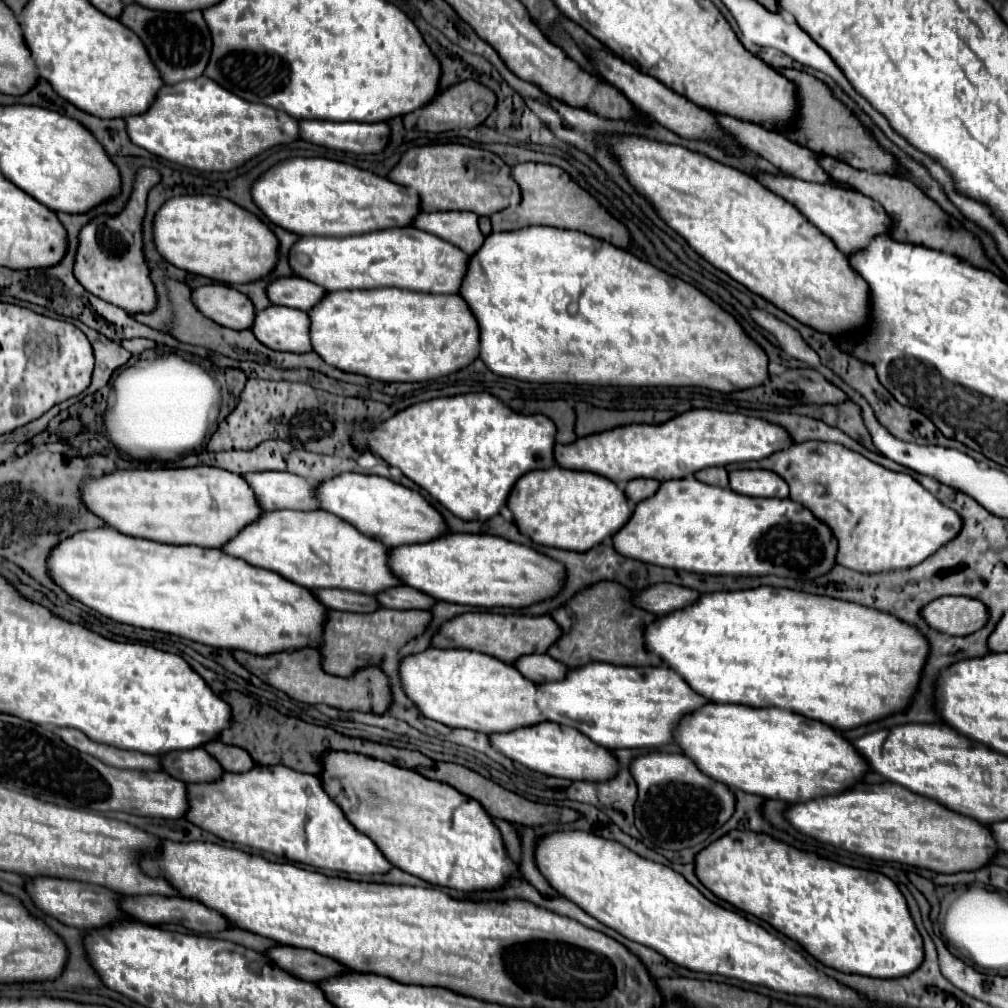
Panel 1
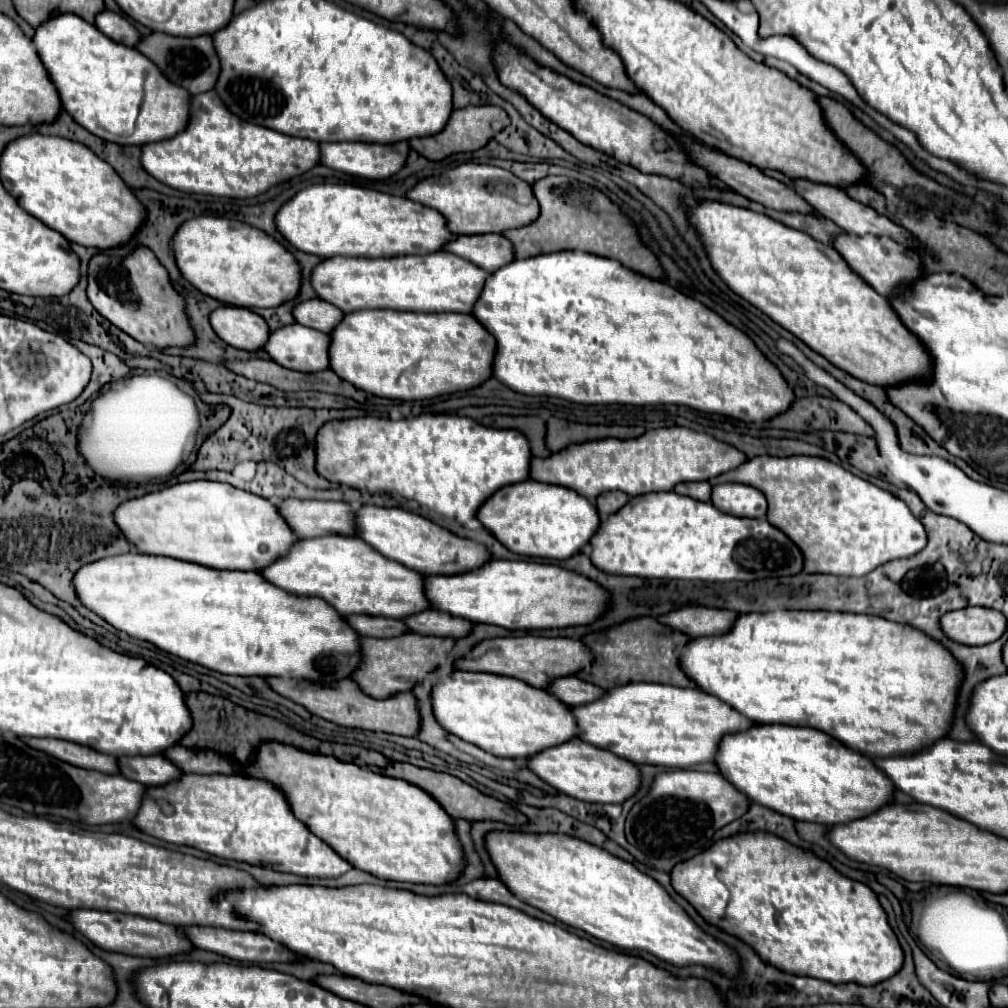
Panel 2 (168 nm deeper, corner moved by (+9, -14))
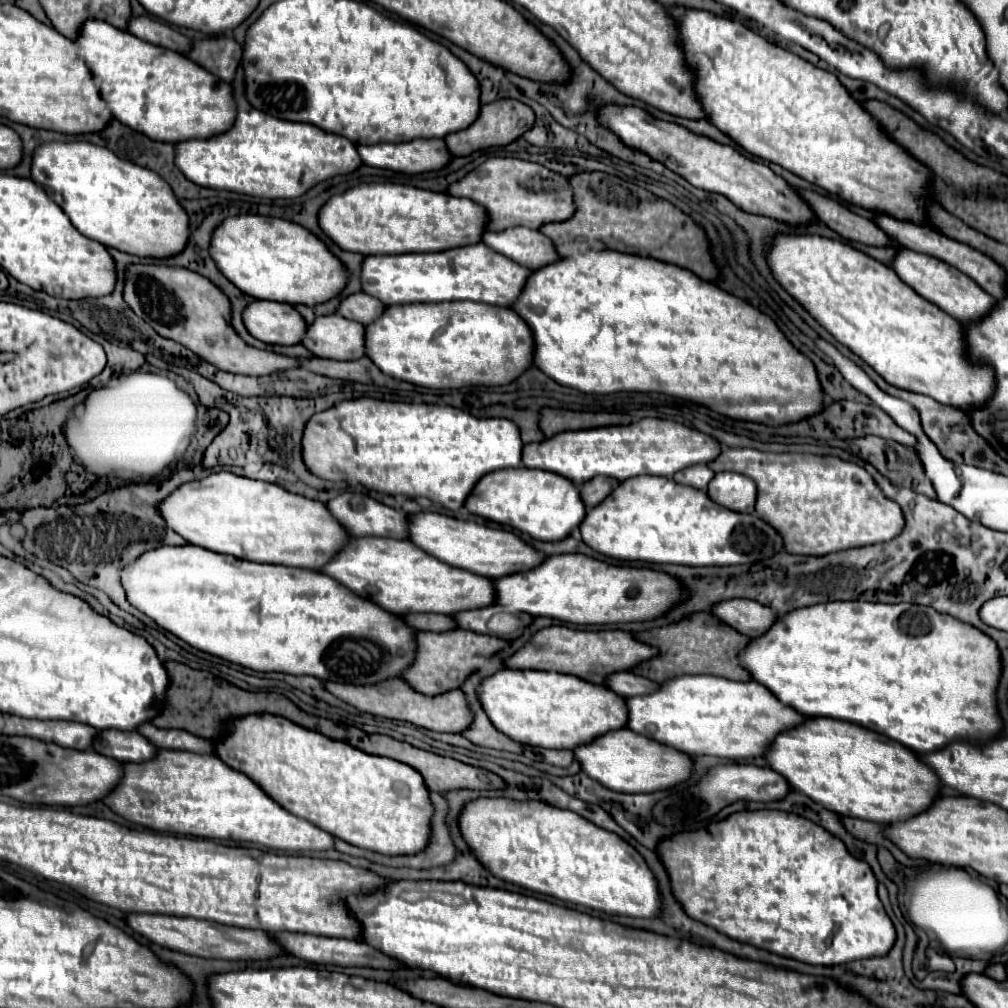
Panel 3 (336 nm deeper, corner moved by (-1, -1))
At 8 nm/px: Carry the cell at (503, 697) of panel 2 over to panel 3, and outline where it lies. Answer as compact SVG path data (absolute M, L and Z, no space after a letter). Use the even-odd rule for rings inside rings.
M502 669L492 677L484 679L480 685L480 701L490 717L490 721L510 739L534 745L534 747L548 747L548 749L576 749L576 745L592 743L596 737L626 727L628 713L626 713L626 699L614 693L604 685L594 685L574 675L562 673L542 673L542 671L516 671L516 669Z

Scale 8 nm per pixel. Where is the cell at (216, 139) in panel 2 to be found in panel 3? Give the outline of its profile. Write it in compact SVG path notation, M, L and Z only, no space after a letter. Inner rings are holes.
M234 81L234 95L238 103L238 117L230 131L216 135L212 139L190 139L176 145L176 165L196 185L210 187L210 189L224 189L240 195L250 195L250 197L264 197L264 199L296 199L306 191L310 191L314 185L336 175L352 173L362 165L356 145L350 143L346 137L326 133L310 123L282 121L278 117L270 117L268 113L254 109L246 101L242 93L242 85L238 81Z

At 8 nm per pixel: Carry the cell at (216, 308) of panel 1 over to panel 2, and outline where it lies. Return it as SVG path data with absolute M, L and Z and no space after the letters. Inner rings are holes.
M220 306L210 314L210 324L226 344L250 352L260 350L270 334L264 318L248 308Z

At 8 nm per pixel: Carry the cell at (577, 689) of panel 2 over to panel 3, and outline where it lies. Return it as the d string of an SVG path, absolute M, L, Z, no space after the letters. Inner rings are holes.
M614 673L608 679L608 687L612 691L616 691L622 697L636 697L636 695L646 695L646 693L656 693L656 689L660 689L658 683L634 675L634 673Z

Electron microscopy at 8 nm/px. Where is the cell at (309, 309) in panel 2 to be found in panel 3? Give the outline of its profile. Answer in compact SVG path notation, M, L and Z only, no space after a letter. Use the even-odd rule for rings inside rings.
M366 293L350 295L350 297L342 299L342 303L340 303L340 315L348 317L352 321L358 321L362 325L374 323L384 313L384 309L386 309L386 305L380 299L370 297Z

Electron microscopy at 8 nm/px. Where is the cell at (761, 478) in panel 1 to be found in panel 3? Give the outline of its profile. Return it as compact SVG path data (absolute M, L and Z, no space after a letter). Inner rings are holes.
M718 473L708 483L708 495L724 509L736 513L754 513L756 485L738 473Z

